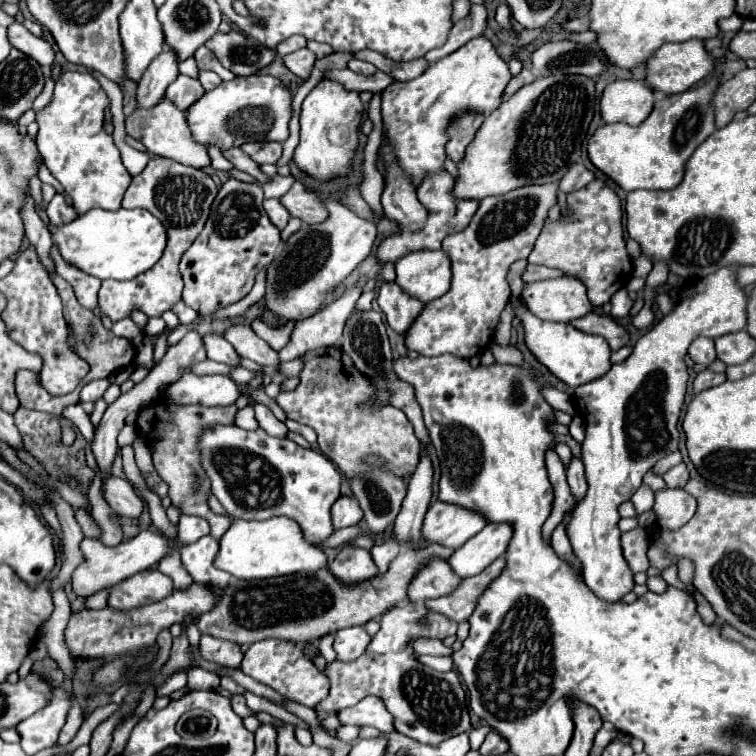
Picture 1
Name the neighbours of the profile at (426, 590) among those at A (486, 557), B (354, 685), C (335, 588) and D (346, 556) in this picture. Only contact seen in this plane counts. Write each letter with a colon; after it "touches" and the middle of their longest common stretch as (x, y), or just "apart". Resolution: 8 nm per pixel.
A: touches (452, 570)
B: touches (415, 601)
C: touches (421, 567)
D: apart

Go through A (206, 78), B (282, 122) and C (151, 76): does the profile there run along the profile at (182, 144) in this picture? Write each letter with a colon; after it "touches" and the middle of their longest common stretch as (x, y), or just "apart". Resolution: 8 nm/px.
A: apart
B: touches (191, 131)
C: touches (151, 107)

